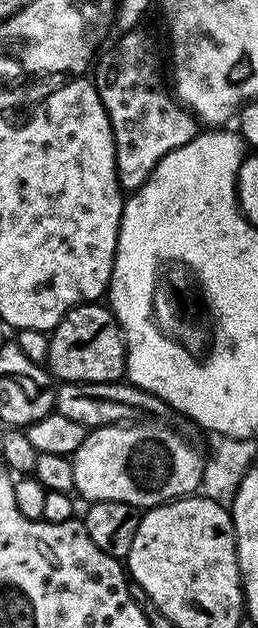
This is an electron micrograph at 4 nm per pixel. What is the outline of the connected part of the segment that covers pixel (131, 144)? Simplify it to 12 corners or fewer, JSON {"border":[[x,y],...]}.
{"border":[[141,30],[92,72],[133,194],[200,131]]}

